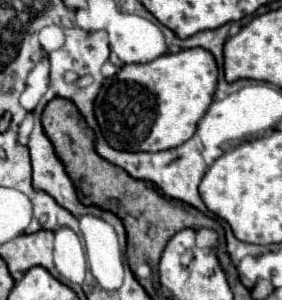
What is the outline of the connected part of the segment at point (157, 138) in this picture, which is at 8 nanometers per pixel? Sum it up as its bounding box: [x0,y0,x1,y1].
[95,47,217,151]

